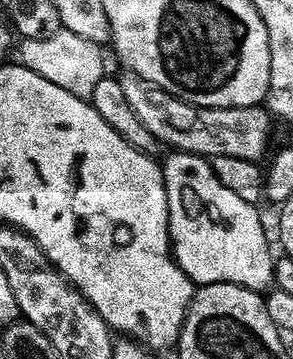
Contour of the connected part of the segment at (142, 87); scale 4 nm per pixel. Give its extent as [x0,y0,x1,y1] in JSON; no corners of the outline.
[119,72,274,160]

